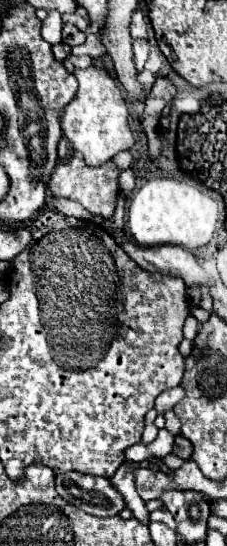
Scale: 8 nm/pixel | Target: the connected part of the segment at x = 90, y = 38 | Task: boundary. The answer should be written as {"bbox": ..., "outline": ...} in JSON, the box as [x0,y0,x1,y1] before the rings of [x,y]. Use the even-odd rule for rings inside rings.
{"bbox":[72,25,106,59],"outline":[[[90,25],[88,31],[86,31],[86,43],[72,47],[72,55],[90,55],[94,59],[106,55],[106,49],[104,45],[100,43],[100,33],[98,33],[98,27],[96,25]]]}

